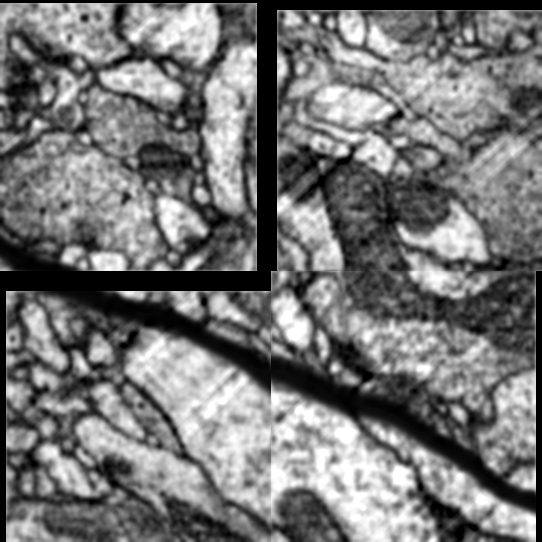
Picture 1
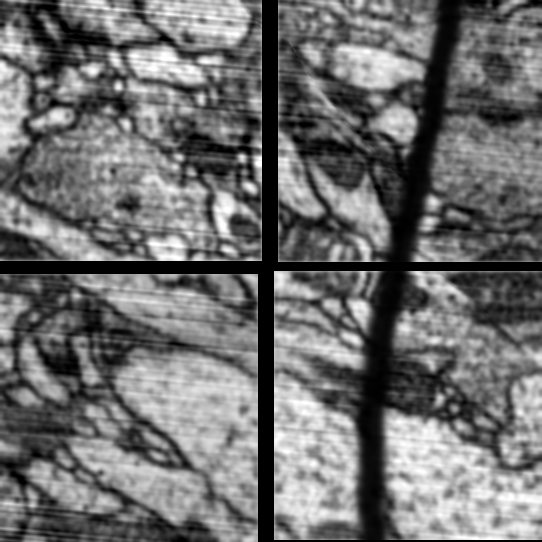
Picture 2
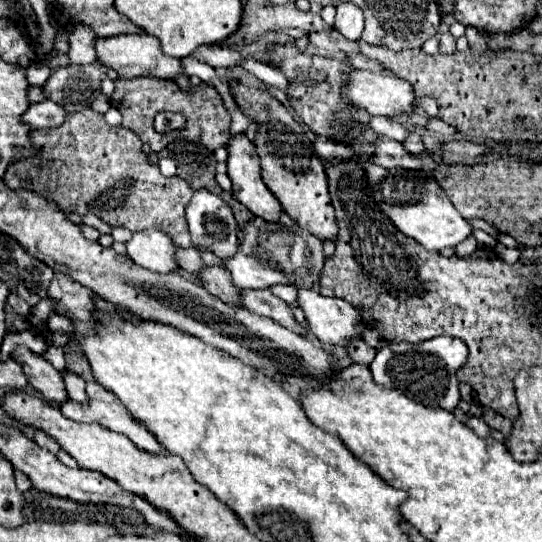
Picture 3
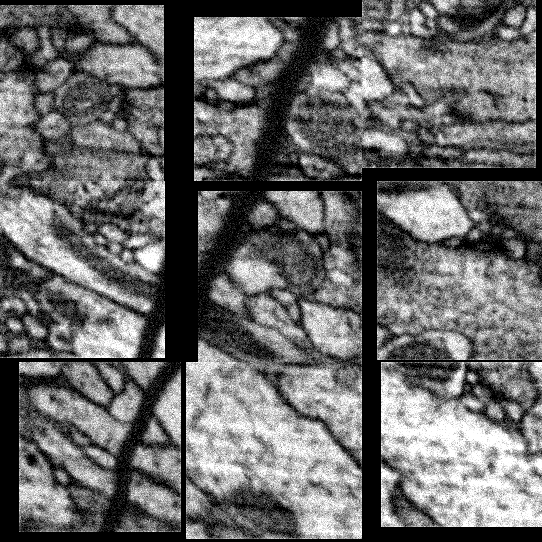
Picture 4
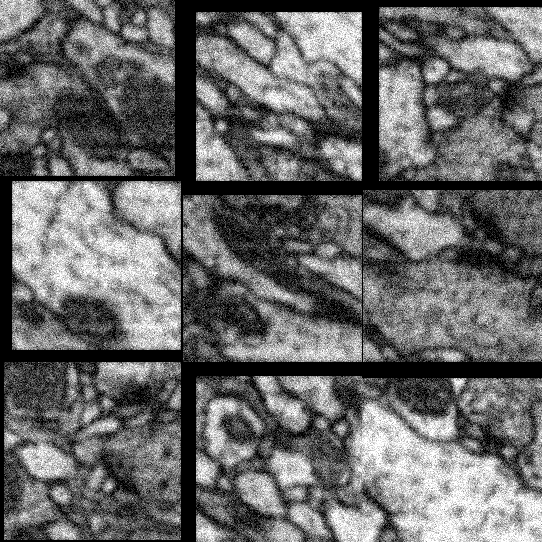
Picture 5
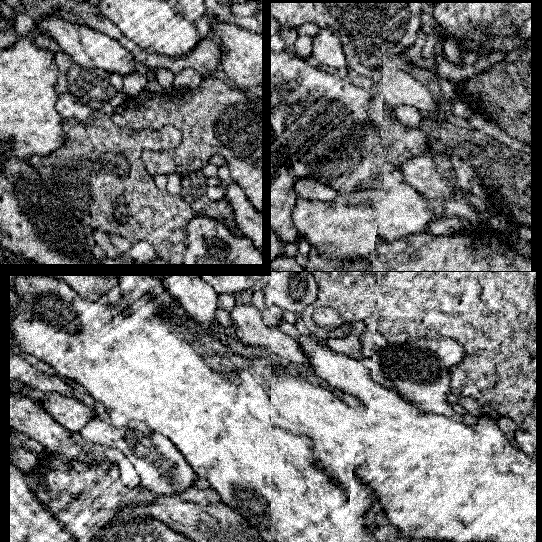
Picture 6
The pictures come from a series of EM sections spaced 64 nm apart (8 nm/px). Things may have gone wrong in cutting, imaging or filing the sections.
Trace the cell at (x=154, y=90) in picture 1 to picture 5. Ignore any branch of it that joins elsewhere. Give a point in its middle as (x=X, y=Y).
(x=504, y=59)

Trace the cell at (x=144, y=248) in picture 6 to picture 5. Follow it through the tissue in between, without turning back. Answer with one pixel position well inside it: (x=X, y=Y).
(x=328, y=251)

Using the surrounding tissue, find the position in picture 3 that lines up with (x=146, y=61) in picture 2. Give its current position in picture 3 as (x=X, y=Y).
(x=133, y=57)

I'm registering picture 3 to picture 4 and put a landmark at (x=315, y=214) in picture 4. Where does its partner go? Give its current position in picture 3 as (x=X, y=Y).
(x=324, y=213)

